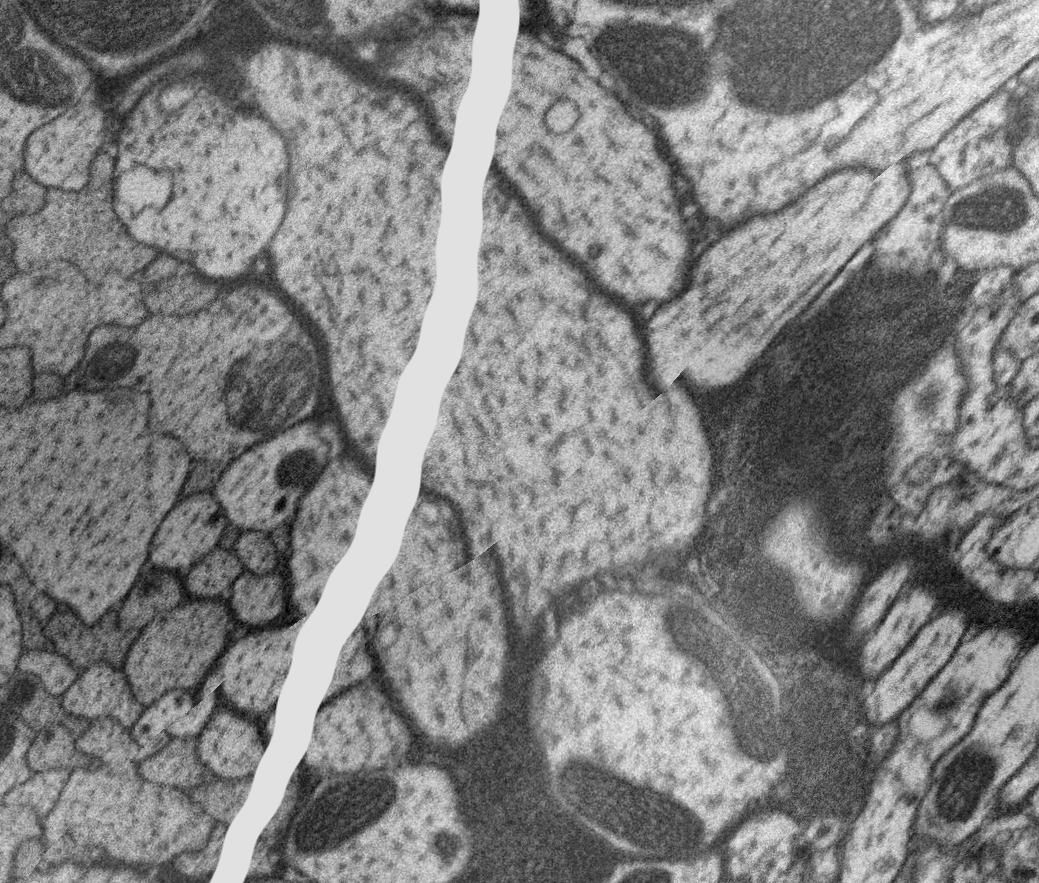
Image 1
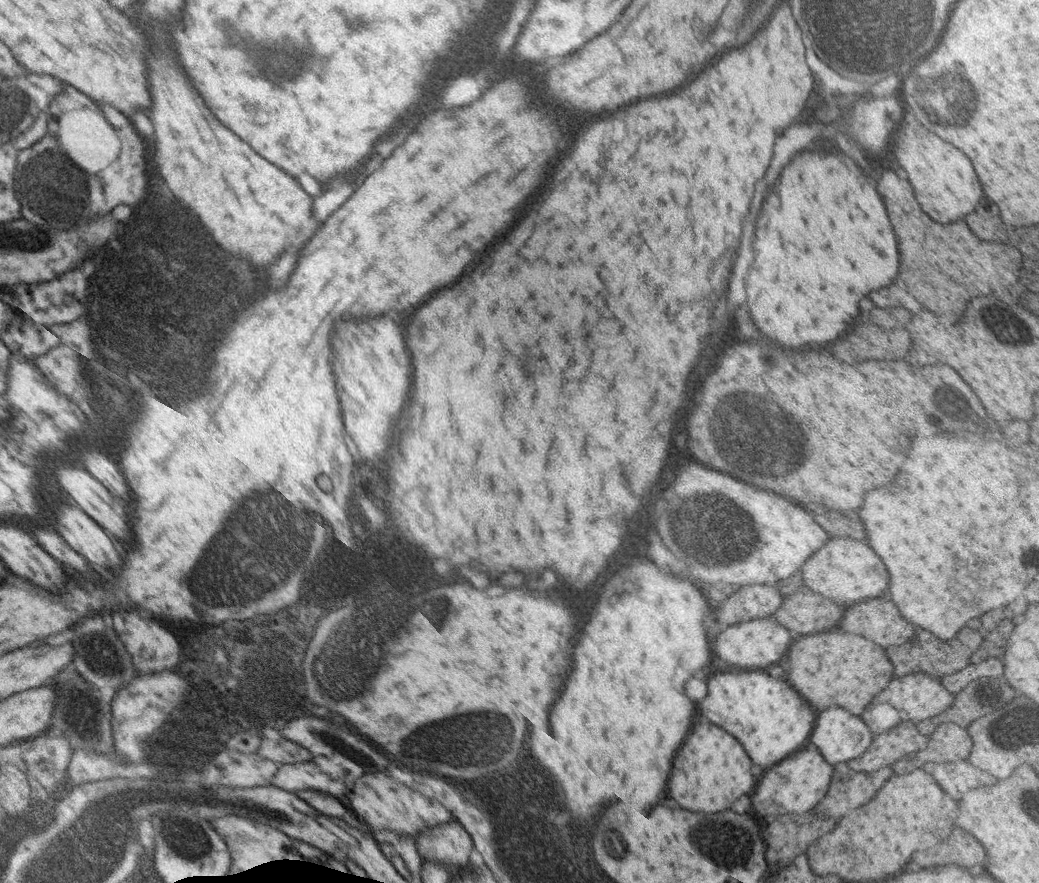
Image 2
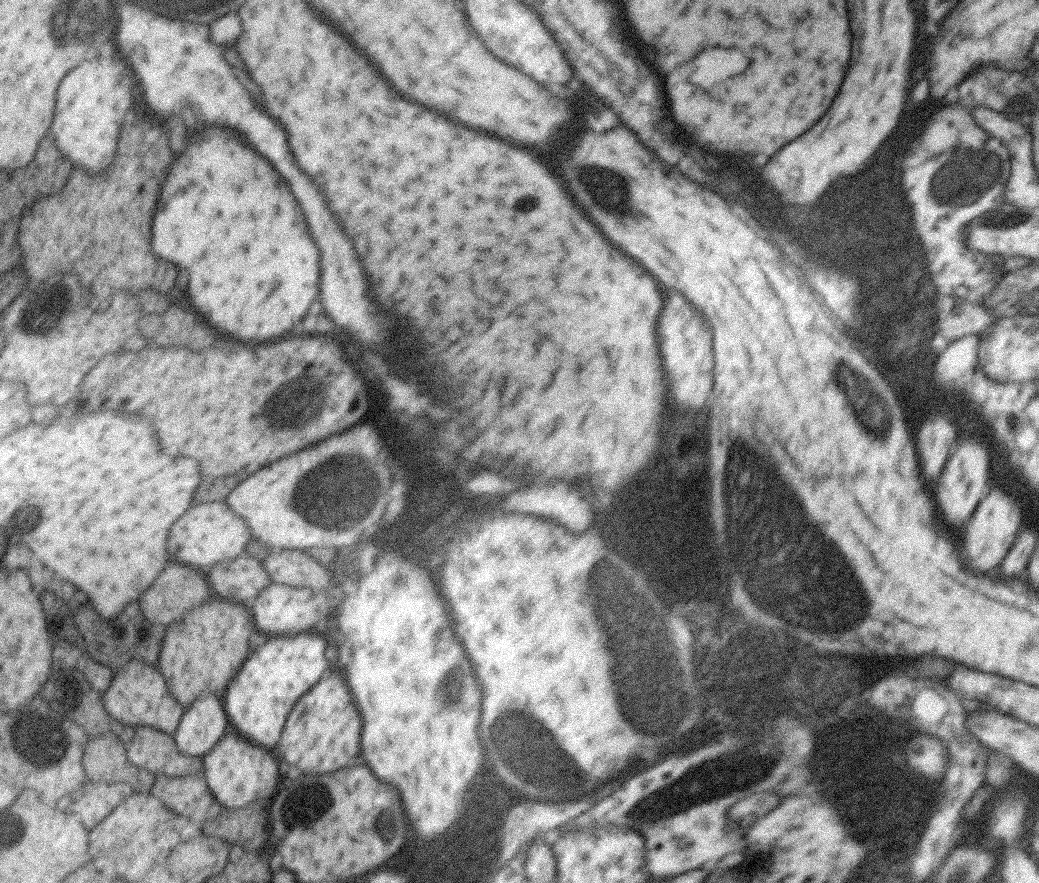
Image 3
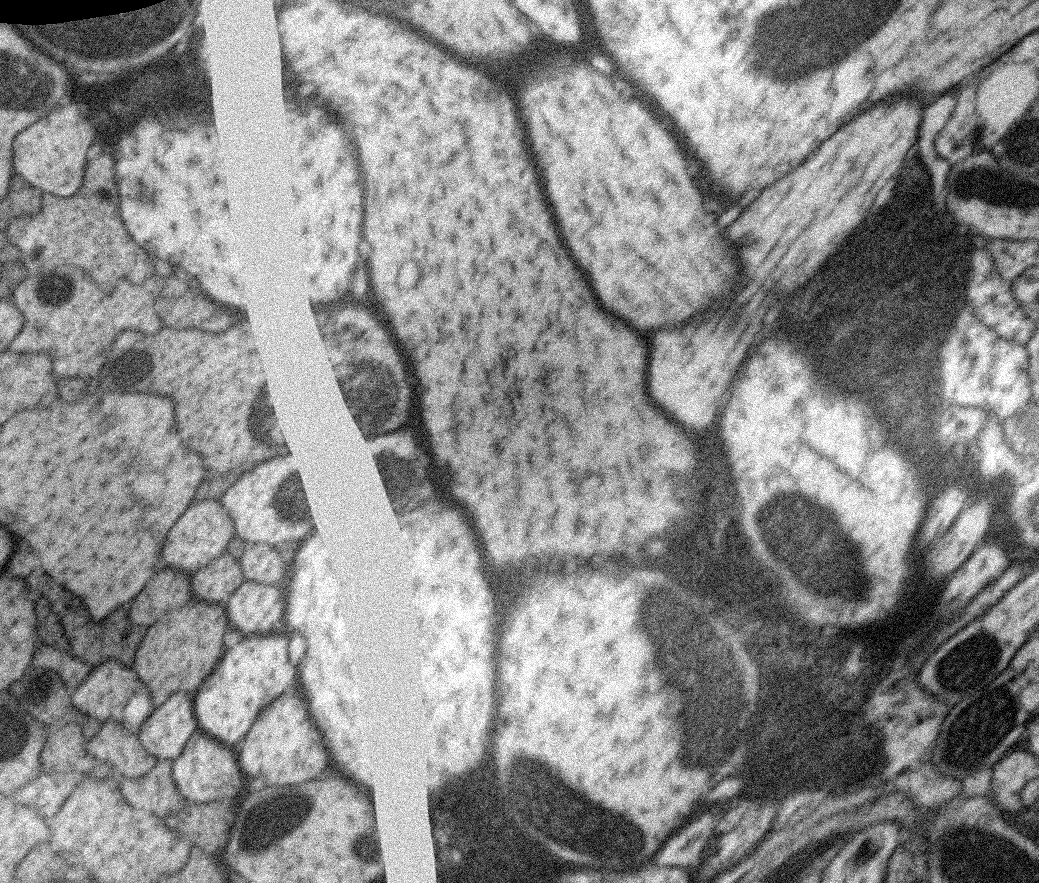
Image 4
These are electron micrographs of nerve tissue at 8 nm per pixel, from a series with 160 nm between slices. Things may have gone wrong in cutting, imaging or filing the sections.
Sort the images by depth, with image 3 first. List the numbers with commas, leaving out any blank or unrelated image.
3, 2, 4, 1

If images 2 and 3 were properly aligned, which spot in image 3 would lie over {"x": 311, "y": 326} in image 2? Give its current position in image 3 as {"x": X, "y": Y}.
{"x": 742, "y": 294}

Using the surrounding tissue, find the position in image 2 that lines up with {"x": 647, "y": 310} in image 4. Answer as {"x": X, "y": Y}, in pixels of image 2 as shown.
{"x": 400, "y": 285}

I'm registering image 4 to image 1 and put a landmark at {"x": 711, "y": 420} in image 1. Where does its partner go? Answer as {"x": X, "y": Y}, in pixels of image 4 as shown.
{"x": 713, "y": 430}

